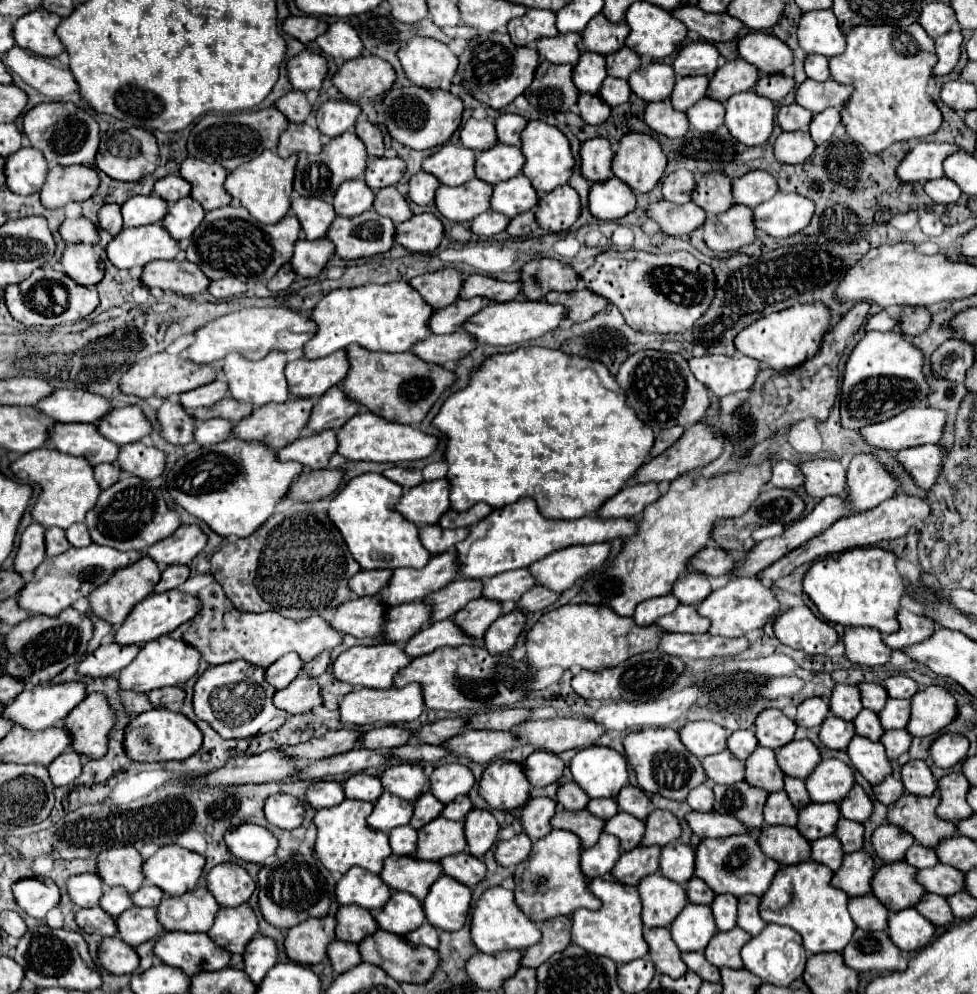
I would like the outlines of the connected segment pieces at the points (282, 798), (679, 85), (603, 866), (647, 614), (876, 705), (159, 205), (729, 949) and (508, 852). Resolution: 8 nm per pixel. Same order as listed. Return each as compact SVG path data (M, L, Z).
M274 794L266 800L266 806L264 806L264 812L266 812L266 820L278 828L284 828L284 830L294 830L302 824L304 816L306 816L306 810L304 810L304 804L290 796L290 794Z
M690 76L690 78L678 78L674 84L674 90L670 94L672 106L676 110L686 112L694 102L698 102L708 88L706 76Z
M602 834L600 840L582 852L580 856L580 868L584 872L584 876L588 880L592 878L598 878L598 876L606 876L616 860L620 858L620 842L616 836L610 836L610 834Z
M666 594L666 596L660 596L660 598L650 598L646 602L642 602L638 608L636 608L636 614L634 614L634 620L638 626L650 626L654 624L658 618L674 612L674 608L680 604L680 600L674 596L674 594Z
M864 682L864 684L858 684L858 688L860 688L860 698L862 698L864 708L874 710L874 712L880 712L884 708L888 694L886 694L882 684Z
M154 194L148 196L132 196L122 204L124 226L144 226L158 224L162 216L166 216L168 204Z
M734 928L728 932L716 932L708 946L704 948L704 956L710 964L722 968L742 968L740 960L740 948L750 940L748 932L742 932L742 928Z
M518 834L510 840L500 840L498 846L496 846L496 862L504 868L512 868L516 864L520 864L522 860L526 860L528 852L532 848L532 842L526 834Z

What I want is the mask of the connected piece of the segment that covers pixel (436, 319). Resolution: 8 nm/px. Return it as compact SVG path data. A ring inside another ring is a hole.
M470 298L470 300L456 300L454 304L440 308L430 318L430 330L434 334L452 334L458 330L464 330L464 322L478 314L482 308L492 304L492 300L486 298Z

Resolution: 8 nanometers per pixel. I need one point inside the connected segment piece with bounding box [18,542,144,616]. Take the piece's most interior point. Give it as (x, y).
(58, 582)

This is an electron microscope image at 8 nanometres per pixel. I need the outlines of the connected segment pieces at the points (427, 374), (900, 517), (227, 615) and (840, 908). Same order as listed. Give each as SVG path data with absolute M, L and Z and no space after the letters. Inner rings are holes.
M358 344L346 348L350 360L350 372L346 374L342 388L348 398L360 400L366 410L384 416L390 422L418 426L434 402L442 396L446 388L456 382L456 374L438 366L418 360L414 352L388 354L388 352L370 352Z
M898 492L872 510L842 516L842 520L834 522L826 532L822 532L822 536L808 540L806 544L802 544L802 548L796 548L794 552L790 552L790 556L782 556L782 560L774 562L770 568L766 568L766 572L760 572L760 580L766 586L772 586L778 578L790 574L794 568L798 568L806 562L814 562L818 556L830 556L830 554L846 552L850 548L858 548L858 546L874 546L880 540L892 540L892 538L906 536L908 530L912 526L916 526L918 520L926 520L926 516L930 516L930 512L932 512L932 508L930 508L930 502L926 498L908 496L904 492Z
M212 582L210 586L202 588L198 592L198 598L202 600L202 610L198 612L198 616L194 616L194 620L190 620L190 626L182 634L182 640L198 648L208 664L248 660L256 666L268 668L288 652L296 652L304 662L310 662L320 652L332 650L334 646L342 644L344 638L344 634L334 630L322 616L310 616L310 620L294 622L272 610L262 614L238 612L234 606L228 604L228 598L218 582Z
M814 860L782 866L776 872L768 892L760 900L762 920L794 928L802 936L802 944L808 954L842 952L856 926L846 908L848 894L830 886L830 878L832 870Z

